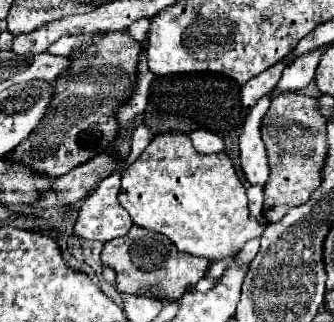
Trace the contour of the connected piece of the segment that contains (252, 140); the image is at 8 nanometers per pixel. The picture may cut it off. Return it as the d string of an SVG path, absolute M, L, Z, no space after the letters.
M263 96L255 108L249 112L243 134L239 138L239 148L241 148L241 168L249 184L259 184L263 186L269 178L269 164L267 164L267 154L265 154L265 144L261 140L261 118L267 112L271 102L271 96Z

